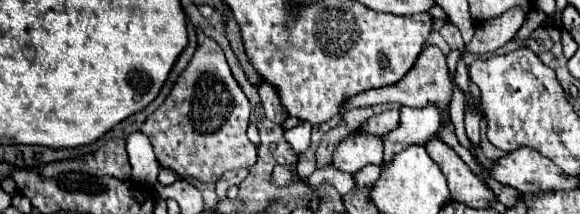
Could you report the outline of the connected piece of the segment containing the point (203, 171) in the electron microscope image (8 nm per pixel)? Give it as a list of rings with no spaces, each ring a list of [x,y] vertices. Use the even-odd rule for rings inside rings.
[[[200,32],[196,52],[178,76],[170,96],[148,116],[140,130],[150,138],[162,166],[172,168],[180,178],[216,182],[224,172],[250,168],[256,162],[256,146],[246,136],[248,116],[250,102],[234,80],[222,48]]]

